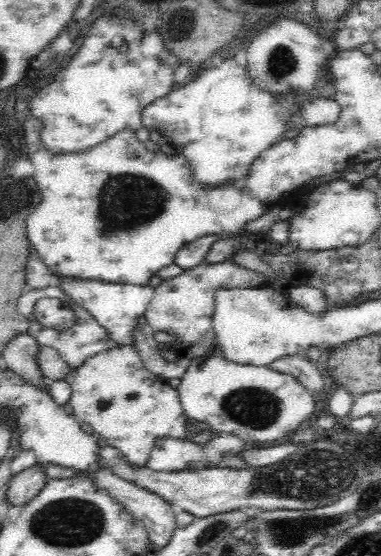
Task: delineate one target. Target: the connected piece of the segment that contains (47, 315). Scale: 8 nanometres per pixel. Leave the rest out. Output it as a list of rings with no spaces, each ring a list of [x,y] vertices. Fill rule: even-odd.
[[[50,296],[37,300],[34,318],[43,328],[51,328],[61,334],[77,324],[75,311],[65,301]]]

